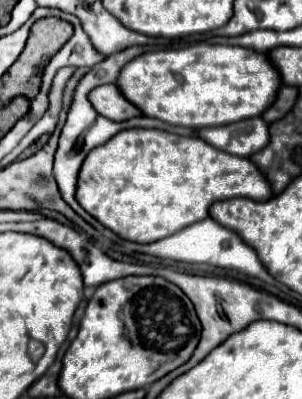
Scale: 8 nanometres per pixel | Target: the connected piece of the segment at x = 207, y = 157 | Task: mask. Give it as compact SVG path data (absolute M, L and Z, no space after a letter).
M131 128L115 134L103 146L97 146L87 154L79 170L79 186L75 200L97 218L105 228L117 236L149 244L179 232L181 228L199 222L209 216L209 206L217 200L229 200L237 196L249 196L251 200L271 198L267 180L247 158L237 158L227 152L221 152L195 136L177 136L159 129Z

